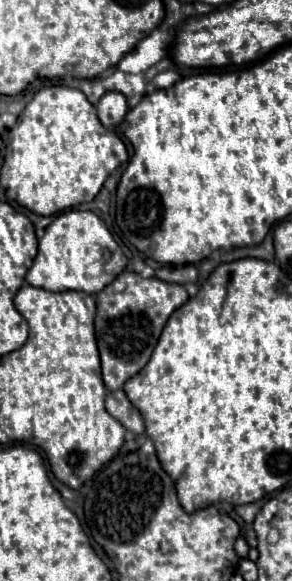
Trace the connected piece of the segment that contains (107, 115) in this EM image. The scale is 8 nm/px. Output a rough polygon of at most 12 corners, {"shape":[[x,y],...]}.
{"shape":[[106,92],[98,102],[98,118],[114,128],[128,112],[120,92]]}

